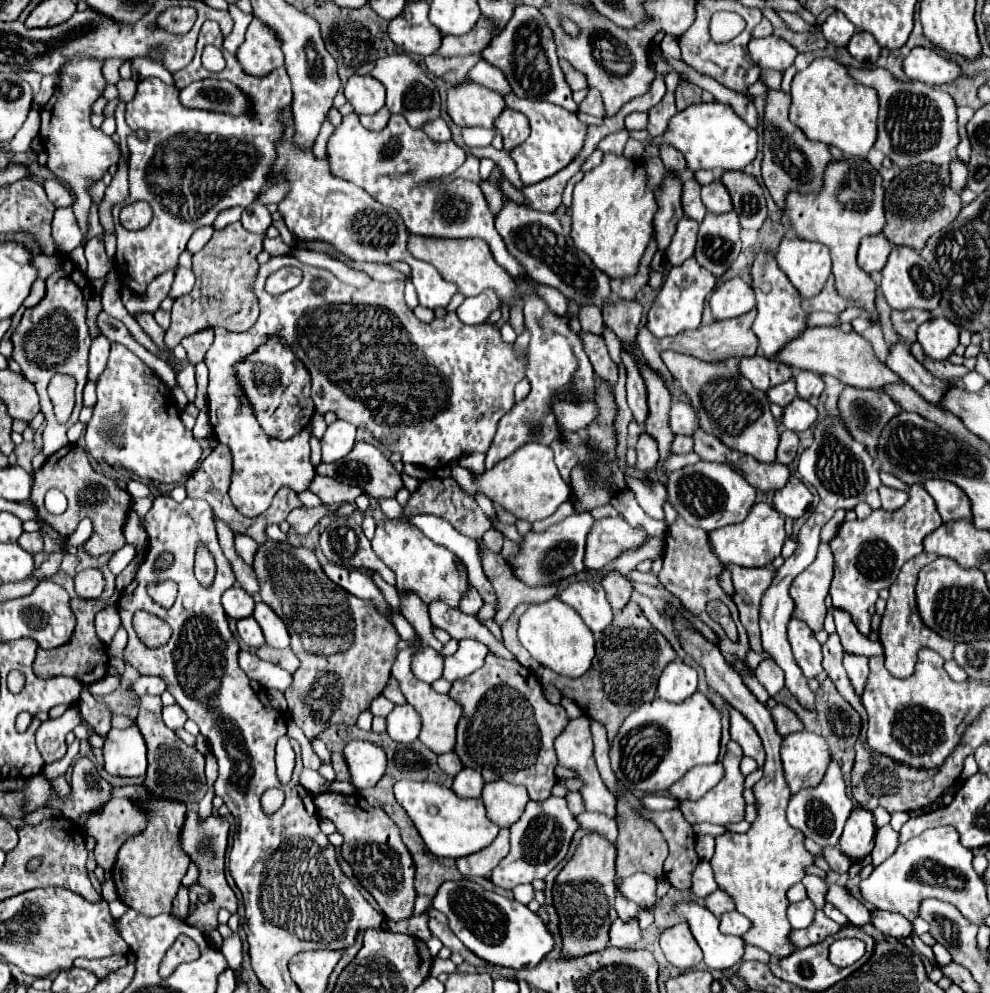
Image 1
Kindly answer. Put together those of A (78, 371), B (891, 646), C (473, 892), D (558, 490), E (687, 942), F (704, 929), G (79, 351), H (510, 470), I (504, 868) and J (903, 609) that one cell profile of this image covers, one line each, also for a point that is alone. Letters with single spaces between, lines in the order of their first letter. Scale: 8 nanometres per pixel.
A G
B J
C
D H
E
F
I

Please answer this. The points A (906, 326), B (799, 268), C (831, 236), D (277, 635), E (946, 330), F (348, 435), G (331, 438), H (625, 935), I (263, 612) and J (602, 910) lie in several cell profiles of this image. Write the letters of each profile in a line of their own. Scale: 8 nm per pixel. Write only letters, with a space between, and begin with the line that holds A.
A
B
C
D I
E
F G
H
J

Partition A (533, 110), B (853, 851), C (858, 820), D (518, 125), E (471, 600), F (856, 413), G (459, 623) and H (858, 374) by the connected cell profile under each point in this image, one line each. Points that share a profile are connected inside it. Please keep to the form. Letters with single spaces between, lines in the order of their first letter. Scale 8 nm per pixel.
A
B C
D
E
F
G
H

